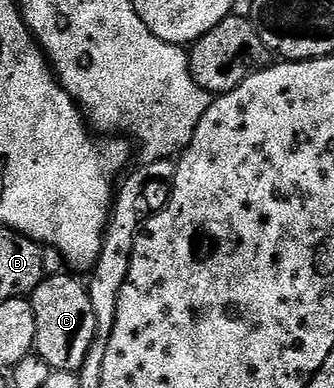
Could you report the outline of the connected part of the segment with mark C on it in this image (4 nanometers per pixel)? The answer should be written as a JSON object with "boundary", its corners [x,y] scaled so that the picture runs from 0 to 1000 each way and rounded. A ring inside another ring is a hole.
{"boundary":[[[150,709],[141,711],[126,727],[120,727],[99,750],[105,768],[126,765],[126,796],[120,786],[120,889],[129,889],[129,899],[120,899],[120,915],[144,933],[171,933],[168,925],[177,920],[180,928],[198,930],[213,920],[222,936],[243,933],[246,923],[257,918],[257,897],[281,881],[281,866],[287,863],[287,812],[275,802],[275,771],[269,768],[266,742],[254,732],[246,735],[222,714],[198,714],[201,709]]]}

